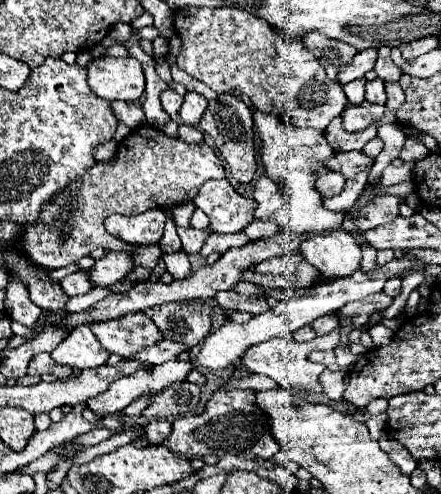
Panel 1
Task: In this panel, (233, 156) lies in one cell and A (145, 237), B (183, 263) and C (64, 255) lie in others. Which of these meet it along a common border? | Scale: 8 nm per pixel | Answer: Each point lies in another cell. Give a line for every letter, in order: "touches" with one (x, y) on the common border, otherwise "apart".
A: apart
B: apart
C: touches (219, 156)

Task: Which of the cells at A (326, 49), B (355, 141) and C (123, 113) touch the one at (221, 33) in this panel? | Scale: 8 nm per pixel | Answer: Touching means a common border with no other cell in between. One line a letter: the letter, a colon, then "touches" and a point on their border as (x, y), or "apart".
A: touches (318, 61)
B: touches (330, 121)
C: apart

